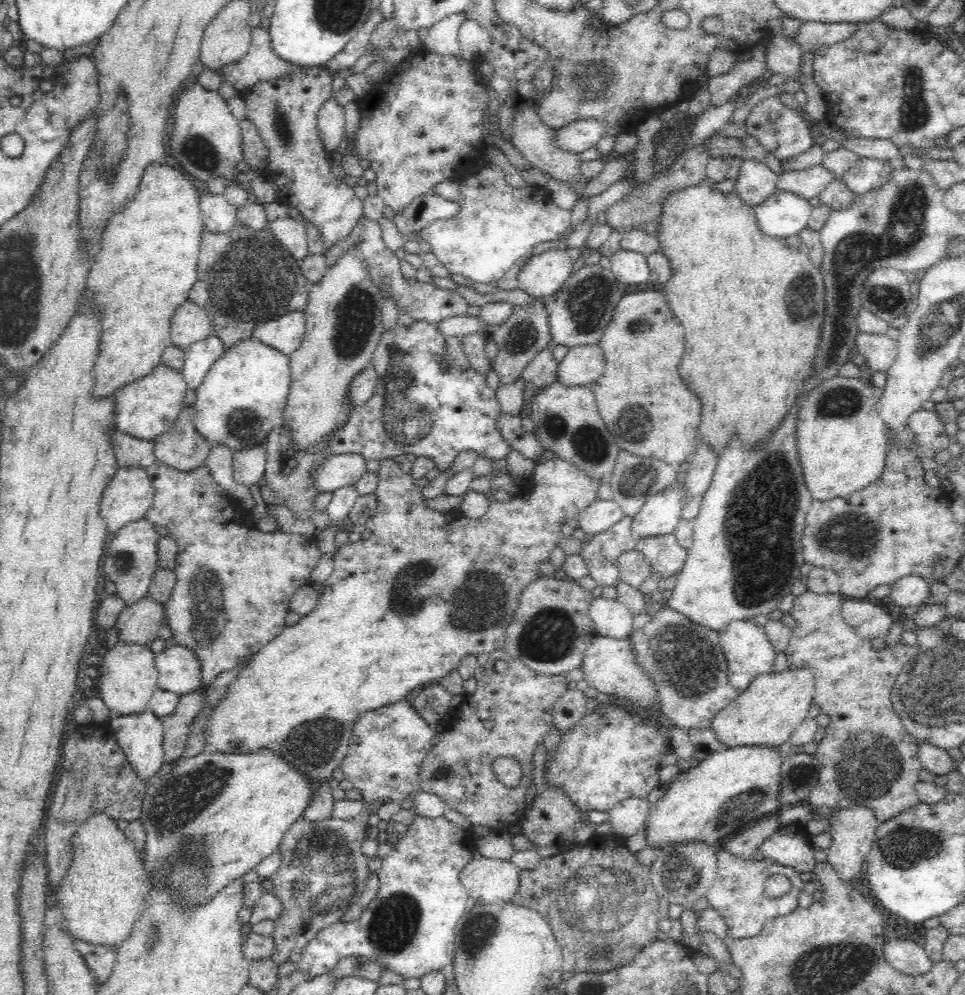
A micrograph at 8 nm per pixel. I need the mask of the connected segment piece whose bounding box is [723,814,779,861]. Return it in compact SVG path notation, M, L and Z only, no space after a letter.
M776 814L765 816L744 828L744 831L732 840L728 840L723 848L738 859L752 861L759 857L760 844L778 829Z

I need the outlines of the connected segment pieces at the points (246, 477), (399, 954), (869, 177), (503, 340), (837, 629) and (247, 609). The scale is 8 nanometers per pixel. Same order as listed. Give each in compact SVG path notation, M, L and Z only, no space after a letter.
M263 446L233 452L233 478L237 484L251 488L265 472L267 453Z
M415 815L414 822L406 828L405 835L402 836L394 844L393 849L382 858L381 868L377 870L379 876L379 889L376 898L374 898L372 904L368 906L367 910L362 912L362 915L353 922L336 922L335 924L326 926L319 934L316 934L316 938L311 942L308 942L306 948L301 951L301 960L297 964L297 970L300 970L304 974L305 979L312 979L320 974L330 972L331 969L338 964L342 958L348 956L364 956L372 961L378 962L382 967L386 967L386 970L390 970L396 974L400 974L404 979L418 978L420 979L424 974L433 972L436 970L442 971L444 968L450 967L454 959L454 944L455 944L455 928L460 921L460 918L464 916L466 911L466 903L469 899L468 891L464 888L464 885L459 879L460 871L474 858L473 856L473 838L475 837L472 829L465 829L459 827L448 821L446 817L438 818L426 818L420 815Z
M860 157L854 166L850 166L840 176L848 190L854 195L868 192L870 188L878 188L893 169L888 162L880 159Z
M541 299L534 304L520 307L516 305L512 314L502 323L491 328L489 339L495 342L498 354L492 361L493 370L501 380L501 384L512 384L521 377L526 365L540 352L547 348L550 342L548 329L549 308L545 307Z
M807 590L803 594L795 597L793 607L789 612L789 614L796 619L796 626L792 629L788 646L785 648L787 664L790 668L806 668L807 666L814 671L816 682L813 694L813 704L817 704L820 707L820 712L826 713L830 716L830 722L825 727L825 737L823 737L818 743L817 750L814 754L818 765L818 782L815 789L810 792L806 804L809 804L812 808L815 806L828 806L831 809L846 808L846 806L852 806L852 804L854 806L866 806L873 810L876 818L882 823L886 822L889 818L894 818L897 814L900 814L905 810L910 810L919 803L919 796L917 795L915 786L919 781L918 774L920 774L923 766L918 758L918 743L916 743L917 738L914 738L912 734L907 732L903 722L896 714L896 710L894 709L892 703L891 690L895 685L900 671L906 666L907 662L910 662L912 658L920 652L920 649L918 649L917 646L911 647L898 643L892 649L884 647L880 651L876 651L873 647L871 647L870 641L861 639L858 635L856 635L856 633L854 633L854 629L846 624L846 621L840 612L840 606L842 606L843 601L844 599L840 596L840 594L818 594Z
M156 462L146 469L151 479L155 495L152 506L148 509L145 517L156 525L161 524L166 527L169 537L173 538L178 544L177 565L173 570L177 580L176 586L170 598L164 604L166 624L170 626L172 632L171 637L172 640L174 640L174 644L190 648L192 653L198 657L200 667L202 667L202 672L200 672L200 684L202 687L203 685L208 686L222 672L232 670L242 658L246 658L246 656L252 654L252 652L256 653L264 644L268 644L272 638L276 638L276 634L282 632L282 628L286 627L284 618L286 618L286 614L288 614L292 595L298 588L303 586L304 581L308 578L308 575L313 572L323 554L316 545L315 534L308 536L297 533L284 534L279 531L264 533L256 530L255 523L246 523L244 518L248 510L242 507L237 500L234 500L226 490L223 490L223 488L216 485L216 482L213 482L212 476L209 474L205 464L188 472L179 471L178 469L172 468L172 466L160 462Z

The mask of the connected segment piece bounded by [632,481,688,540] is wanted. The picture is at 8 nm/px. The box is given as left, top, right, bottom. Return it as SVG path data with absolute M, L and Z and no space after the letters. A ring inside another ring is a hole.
M679 481L649 497L640 512L633 516L632 534L636 540L642 536L673 533L687 499L684 482Z

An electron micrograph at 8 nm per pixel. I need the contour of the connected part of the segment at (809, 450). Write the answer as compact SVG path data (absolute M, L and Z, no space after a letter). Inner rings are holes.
M836 375L822 381L802 401L796 426L796 447L805 484L813 500L828 502L832 498L848 497L883 474L889 444L874 388L864 377Z

